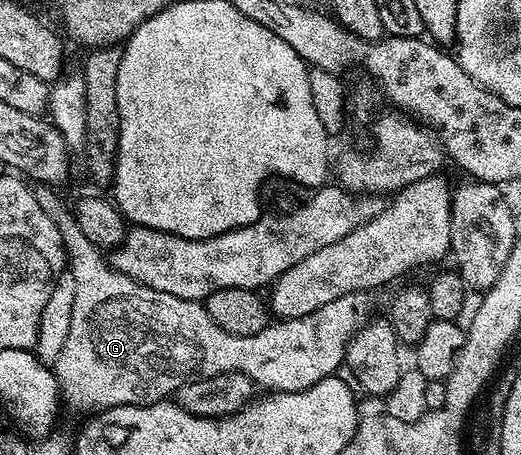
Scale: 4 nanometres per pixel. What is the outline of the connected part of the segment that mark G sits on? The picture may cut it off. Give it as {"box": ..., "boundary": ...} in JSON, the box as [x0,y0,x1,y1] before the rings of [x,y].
{"box":[51,220,373,412],"boundary":[[[69,220],[69,223],[59,225],[59,236],[65,245],[68,273],[75,276],[75,305],[71,311],[71,329],[67,332],[67,340],[63,343],[59,356],[51,363],[51,374],[52,377],[53,374],[57,377],[57,382],[61,385],[61,394],[65,397],[66,404],[73,410],[100,412],[110,410],[116,406],[149,406],[153,402],[166,401],[170,396],[176,395],[181,386],[190,385],[198,378],[215,377],[227,372],[243,372],[247,376],[251,376],[251,380],[258,387],[266,386],[264,389],[269,392],[299,392],[300,390],[306,390],[315,384],[319,384],[319,380],[336,375],[337,369],[344,363],[347,344],[359,333],[361,327],[370,321],[372,315],[369,314],[373,310],[373,302],[369,299],[372,297],[366,291],[360,290],[354,294],[339,296],[339,300],[331,300],[331,304],[323,304],[323,308],[315,308],[315,312],[307,312],[307,316],[270,321],[269,326],[263,328],[263,332],[259,332],[255,336],[231,336],[231,332],[223,332],[223,328],[219,328],[219,324],[215,324],[215,320],[211,320],[211,316],[206,312],[201,302],[183,300],[179,296],[171,296],[167,292],[155,292],[155,288],[147,288],[113,269],[101,247],[91,244],[91,240],[87,240],[87,236],[83,236],[83,228],[79,228],[76,220]]]}

